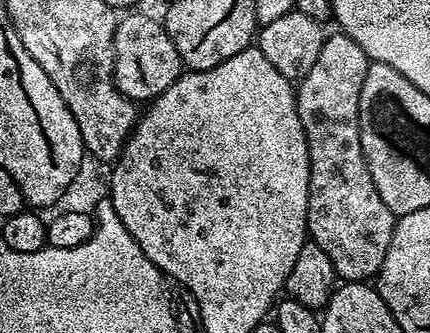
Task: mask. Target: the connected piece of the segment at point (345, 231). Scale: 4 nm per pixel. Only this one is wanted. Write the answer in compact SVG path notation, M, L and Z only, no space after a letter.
M334 30L323 39L312 70L296 84L298 117L310 155L306 231L312 243L328 254L335 273L346 282L366 282L377 277L396 223L393 210L384 206L372 182L360 146L358 103L364 74L370 66L371 61L353 38Z

